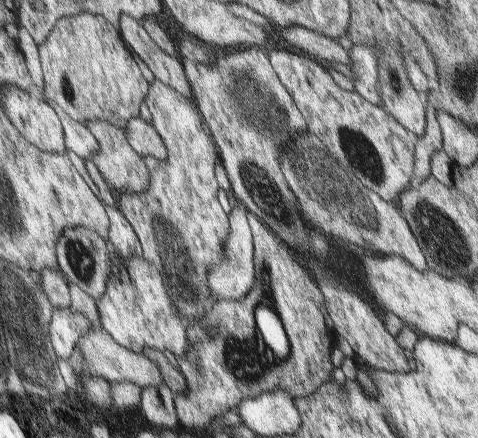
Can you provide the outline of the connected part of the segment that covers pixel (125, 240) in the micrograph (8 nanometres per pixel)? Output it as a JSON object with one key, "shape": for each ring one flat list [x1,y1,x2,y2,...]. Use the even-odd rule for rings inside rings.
{"shape":[[108,204,106,209,112,222,110,242,118,248,127,261,130,261,133,254,144,255,141,239,126,214,119,207,112,207]]}

